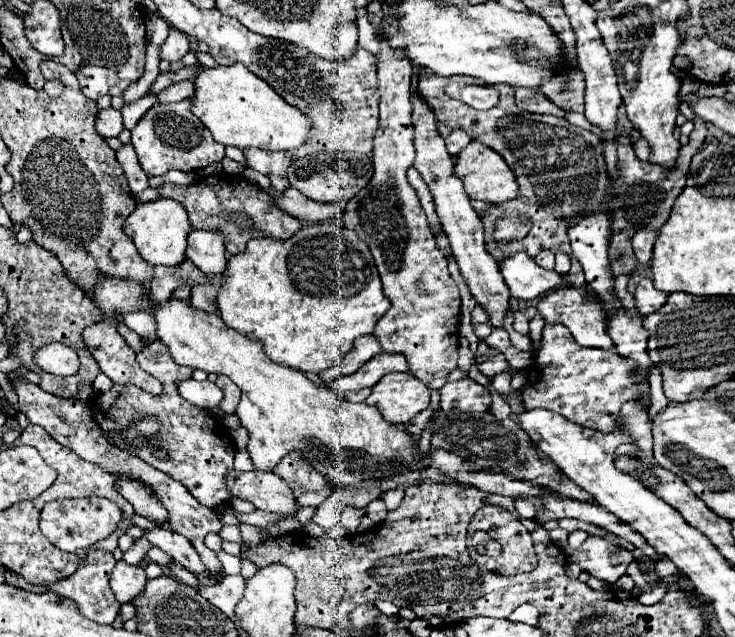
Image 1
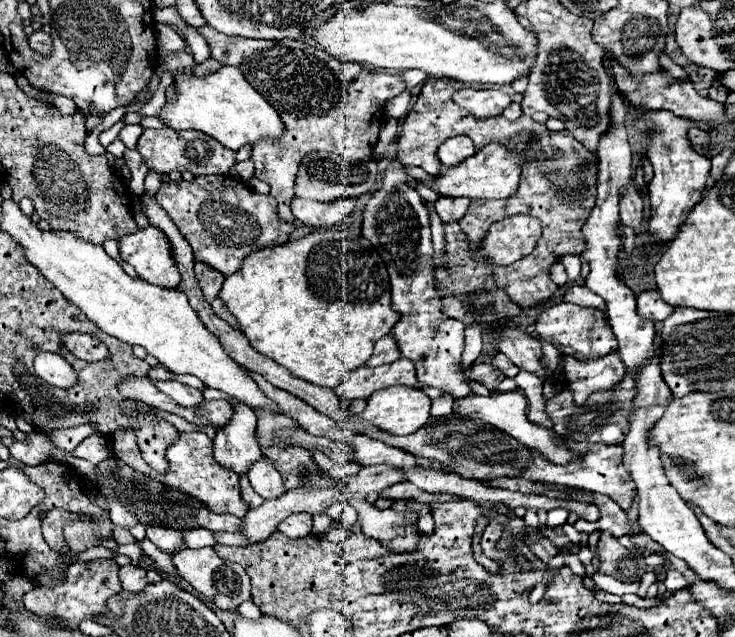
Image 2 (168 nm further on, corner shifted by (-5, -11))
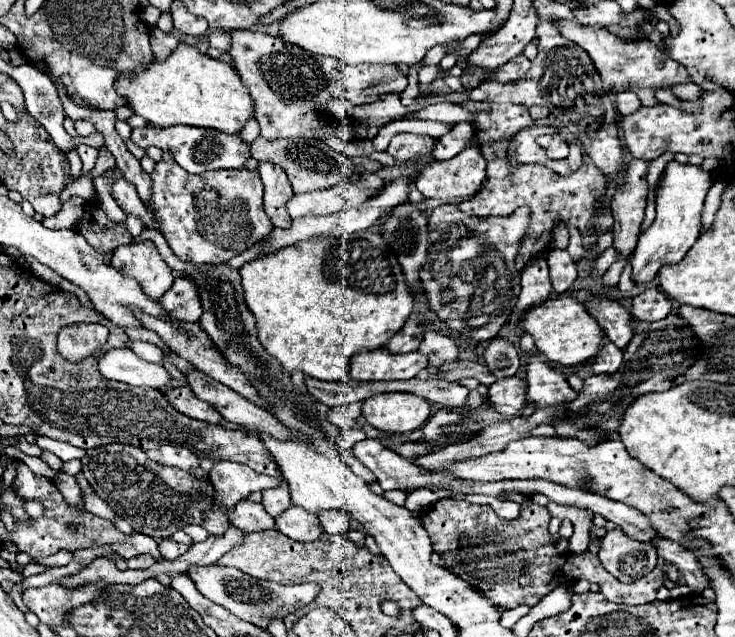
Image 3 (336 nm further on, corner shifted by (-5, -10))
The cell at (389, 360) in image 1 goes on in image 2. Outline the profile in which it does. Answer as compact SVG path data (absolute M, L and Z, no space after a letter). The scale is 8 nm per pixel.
M319 230L283 246L253 252L245 258L241 270L225 278L219 298L235 316L243 334L259 354L275 360L293 376L307 382L333 390L341 384L335 392L343 400L369 398L377 390L397 384L414 386L417 383L415 366L407 358L399 358L387 366L363 368L373 354L375 342L391 332L399 320L399 314L391 308L385 264L375 248L357 234L357 230Z

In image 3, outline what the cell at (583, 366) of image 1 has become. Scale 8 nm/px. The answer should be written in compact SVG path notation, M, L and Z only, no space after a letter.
M607 341L601 347L599 355L593 359L591 369L593 369L595 375L599 375L599 373L615 373L619 369L621 361L623 361L623 351L619 347L615 347L611 341Z

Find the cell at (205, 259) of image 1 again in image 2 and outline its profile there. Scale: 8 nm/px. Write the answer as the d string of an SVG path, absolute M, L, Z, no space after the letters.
M195 262L195 276L201 284L203 294L207 296L207 302L213 302L213 298L221 290L221 284L223 284L225 276L221 272L215 272L215 268L211 268L209 264L203 264L203 262Z

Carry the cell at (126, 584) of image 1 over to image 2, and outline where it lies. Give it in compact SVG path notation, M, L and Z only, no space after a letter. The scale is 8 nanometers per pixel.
M131 564L119 568L119 580L123 590L127 592L141 592L147 586L147 576L143 568L135 568Z

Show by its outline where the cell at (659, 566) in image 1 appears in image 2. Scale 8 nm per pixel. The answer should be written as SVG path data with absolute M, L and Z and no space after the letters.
M596 572L593 575L593 580L596 587L617 596L636 594L637 589L640 587L640 581L631 583L621 582L612 576L601 574L600 572Z

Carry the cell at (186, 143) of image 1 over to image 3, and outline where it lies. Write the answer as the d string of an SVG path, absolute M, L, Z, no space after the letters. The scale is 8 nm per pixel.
M175 125L169 129L141 127L141 129L131 131L131 139L143 149L155 145L163 151L171 151L175 161L187 173L195 173L195 175L203 171L213 171L213 169L239 169L239 167L245 167L245 161L251 157L249 145L243 143L239 135L227 135L223 131L211 131L203 127L189 127L189 125Z

